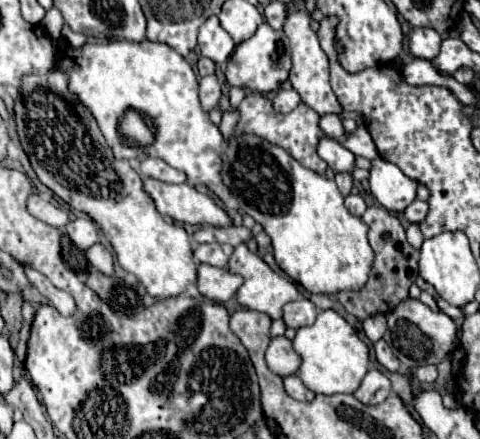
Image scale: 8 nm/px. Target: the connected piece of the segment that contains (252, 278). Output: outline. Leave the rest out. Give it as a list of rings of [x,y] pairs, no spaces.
[[[245,243],[235,247],[235,251],[233,251],[231,259],[229,259],[229,271],[237,273],[237,275],[241,275],[245,279],[245,283],[237,291],[239,303],[243,307],[247,307],[247,309],[267,313],[271,319],[281,319],[283,317],[283,305],[289,303],[289,301],[295,301],[299,297],[299,291],[297,291],[295,283],[281,277],[281,275],[277,275],[259,255],[251,253]]]

